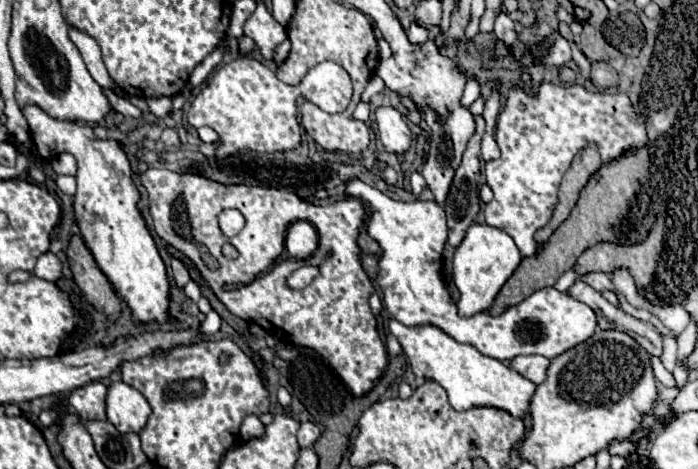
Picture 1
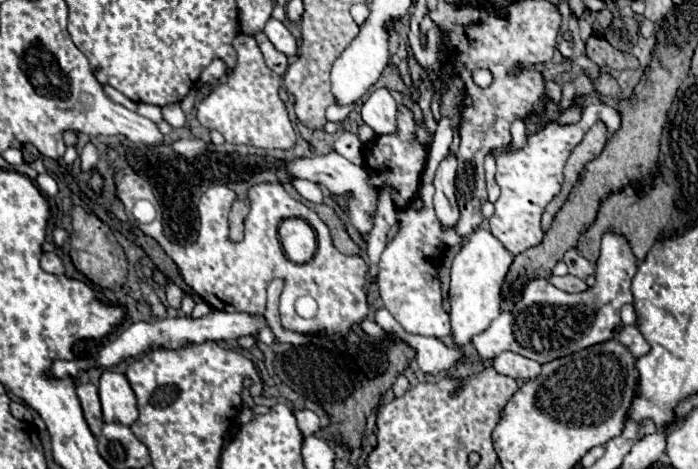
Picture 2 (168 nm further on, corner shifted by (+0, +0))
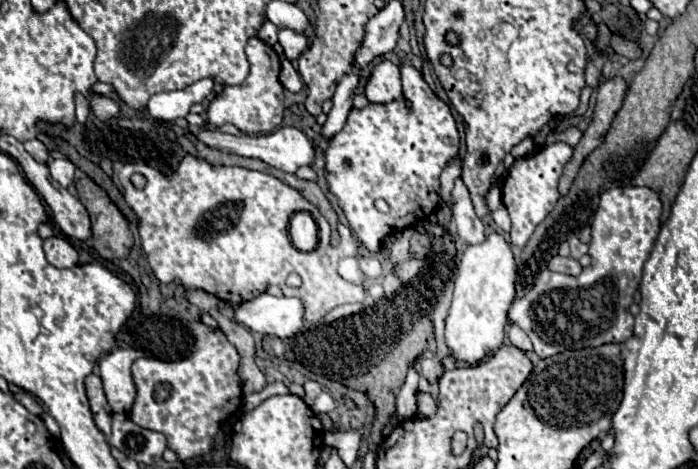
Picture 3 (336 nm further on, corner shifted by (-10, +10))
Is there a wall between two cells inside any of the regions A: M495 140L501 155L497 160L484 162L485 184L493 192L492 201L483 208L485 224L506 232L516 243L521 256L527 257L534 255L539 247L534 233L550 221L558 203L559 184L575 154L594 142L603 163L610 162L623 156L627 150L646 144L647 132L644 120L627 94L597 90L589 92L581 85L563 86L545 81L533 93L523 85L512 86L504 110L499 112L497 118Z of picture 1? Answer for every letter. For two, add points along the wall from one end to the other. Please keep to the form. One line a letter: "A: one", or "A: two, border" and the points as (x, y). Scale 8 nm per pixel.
A: one

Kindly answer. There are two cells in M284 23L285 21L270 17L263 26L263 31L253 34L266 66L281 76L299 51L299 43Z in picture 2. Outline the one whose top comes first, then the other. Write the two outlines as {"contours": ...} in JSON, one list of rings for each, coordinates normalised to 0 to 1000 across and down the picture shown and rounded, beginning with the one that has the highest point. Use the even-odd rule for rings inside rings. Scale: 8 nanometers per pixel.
{"contours":[[[[387,36],[377,55],[377,68],[400,111],[420,126],[428,109],[428,92],[407,49],[408,45]]],[[[377,66],[365,68],[362,81],[365,90],[370,90],[370,102],[374,107],[381,141],[384,141],[387,149],[391,149],[394,158],[404,162],[413,147],[417,128],[414,119],[400,111],[393,94],[390,94],[387,85],[383,85],[383,77]]]]}

